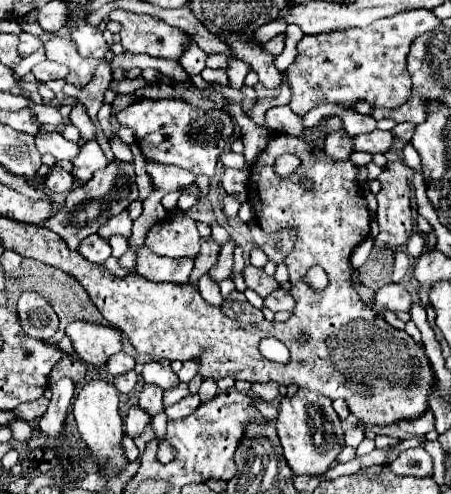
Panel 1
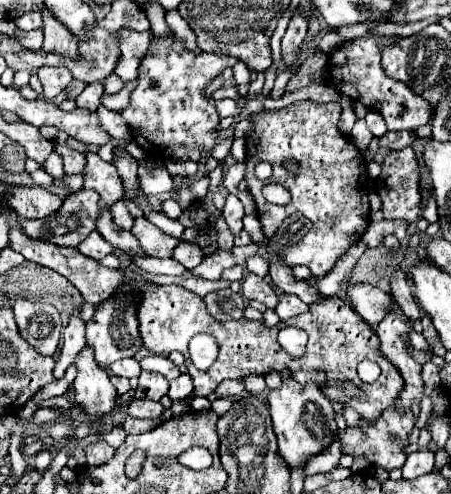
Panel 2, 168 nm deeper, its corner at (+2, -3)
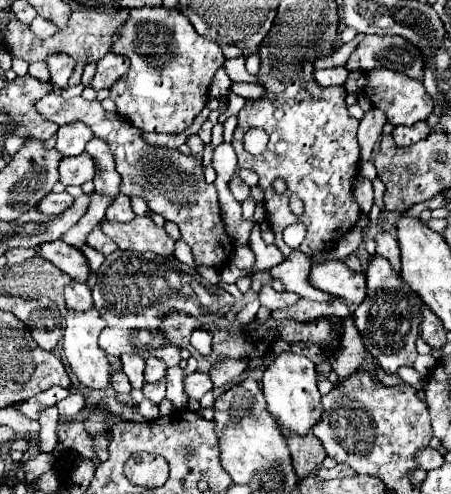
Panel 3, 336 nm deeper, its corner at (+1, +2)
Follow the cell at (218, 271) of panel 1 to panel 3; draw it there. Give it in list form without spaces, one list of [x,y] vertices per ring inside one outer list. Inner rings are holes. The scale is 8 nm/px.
[[[233,177],[233,179],[231,179],[229,189],[231,189],[233,197],[235,197],[239,203],[243,203],[243,201],[249,197],[249,187],[247,187],[239,177]]]

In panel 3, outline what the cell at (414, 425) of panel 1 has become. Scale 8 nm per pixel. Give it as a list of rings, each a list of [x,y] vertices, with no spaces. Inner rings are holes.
[[[375,255],[367,269],[367,299],[355,309],[353,319],[363,337],[365,349],[379,361],[387,375],[397,375],[399,367],[411,367],[417,359],[415,339],[421,325],[421,299],[393,273],[389,261]]]

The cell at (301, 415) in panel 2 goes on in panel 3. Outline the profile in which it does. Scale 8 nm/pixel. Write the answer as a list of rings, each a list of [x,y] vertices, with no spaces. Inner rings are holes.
[[[281,353],[271,367],[265,369],[263,379],[263,393],[267,401],[267,411],[273,415],[277,421],[277,427],[281,433],[297,433],[297,435],[307,435],[317,421],[321,419],[323,403],[321,403],[321,393],[317,389],[317,373],[315,373],[315,363],[307,359],[305,355],[285,355]]]

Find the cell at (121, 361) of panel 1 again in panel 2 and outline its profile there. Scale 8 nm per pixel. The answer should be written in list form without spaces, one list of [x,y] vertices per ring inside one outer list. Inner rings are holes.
[[[122,358],[122,360],[116,360],[110,364],[110,372],[114,376],[126,376],[126,378],[136,378],[140,376],[142,368],[140,364],[134,360],[134,358]]]

